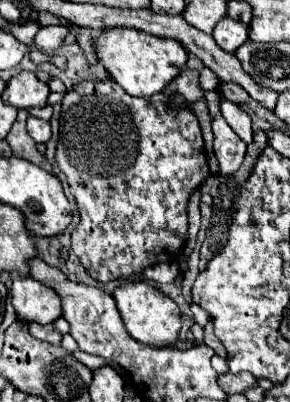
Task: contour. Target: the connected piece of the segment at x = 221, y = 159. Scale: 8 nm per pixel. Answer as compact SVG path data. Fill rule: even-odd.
M206 91L206 103L212 119L212 131L214 131L214 155L218 159L218 175L226 177L238 171L238 167L244 161L246 145L242 139L230 129L226 119L220 113L220 95L218 91Z

